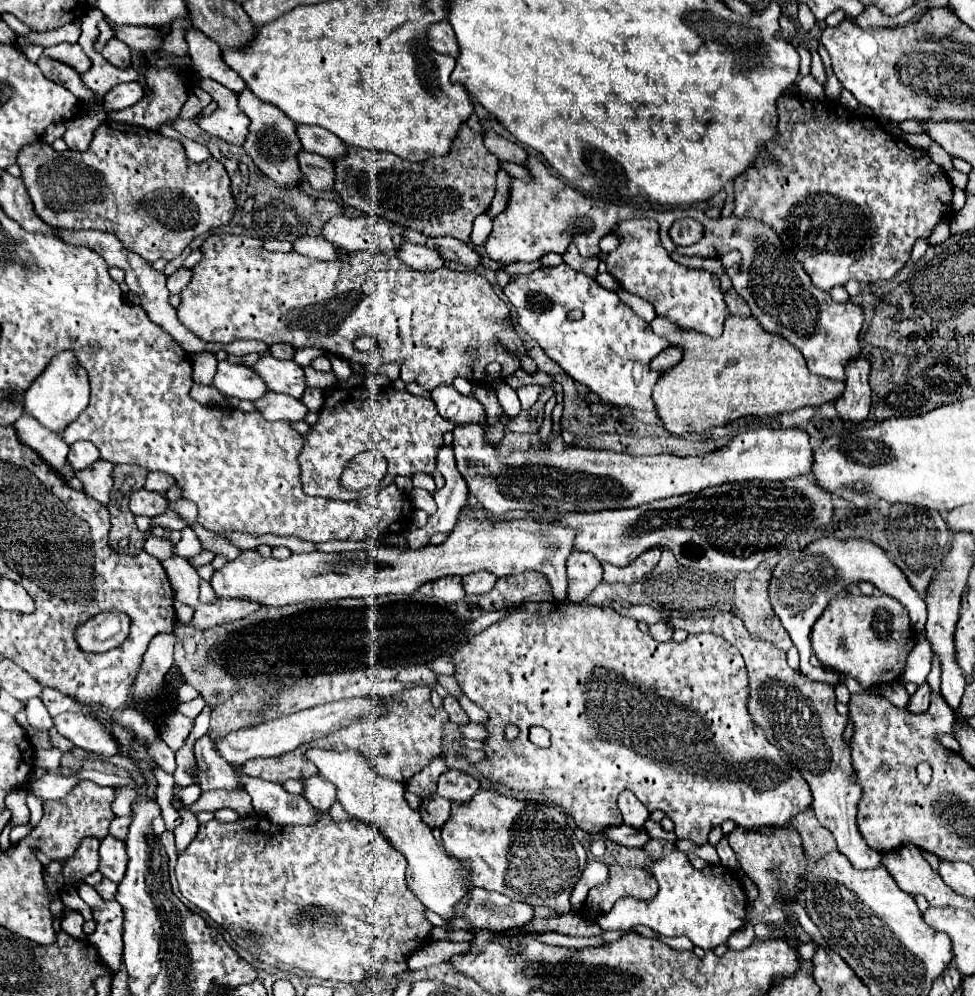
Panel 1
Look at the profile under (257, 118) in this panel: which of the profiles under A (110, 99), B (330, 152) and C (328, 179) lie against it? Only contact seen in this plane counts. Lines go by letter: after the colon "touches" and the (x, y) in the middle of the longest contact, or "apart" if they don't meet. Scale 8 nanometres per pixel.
A: apart
B: touches (298, 136)
C: touches (300, 166)

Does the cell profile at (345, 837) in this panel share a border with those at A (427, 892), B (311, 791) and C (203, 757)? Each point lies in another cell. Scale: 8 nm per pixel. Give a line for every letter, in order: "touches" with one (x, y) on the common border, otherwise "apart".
A: touches (396, 851)
B: touches (313, 805)
C: touches (238, 777)

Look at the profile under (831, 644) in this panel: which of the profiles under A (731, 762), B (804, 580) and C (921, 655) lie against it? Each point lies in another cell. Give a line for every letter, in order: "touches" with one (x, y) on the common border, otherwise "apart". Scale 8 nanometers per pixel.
A: apart
B: touches (819, 617)
C: touches (907, 659)

